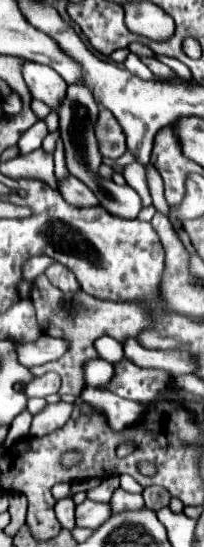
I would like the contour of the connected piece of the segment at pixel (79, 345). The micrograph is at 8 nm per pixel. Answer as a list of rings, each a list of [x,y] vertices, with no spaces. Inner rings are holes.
[[[39,275],[33,283],[31,289],[31,301],[35,305],[37,311],[37,321],[41,325],[41,329],[45,331],[45,335],[57,335],[63,339],[69,339],[71,347],[69,351],[59,359],[59,361],[51,361],[45,363],[41,367],[33,367],[31,371],[35,375],[43,375],[47,371],[55,371],[63,385],[61,385],[61,395],[71,393],[75,397],[79,397],[85,389],[85,379],[83,379],[83,365],[91,359],[99,359],[93,341],[101,335],[111,335],[113,339],[117,339],[119,343],[123,343],[127,337],[137,337],[145,327],[153,325],[153,321],[149,319],[149,313],[135,305],[135,303],[113,303],[113,301],[101,301],[95,299],[91,295],[87,295],[85,291],[79,293],[63,293],[57,287],[53,287],[49,283],[49,279],[45,275]]]

